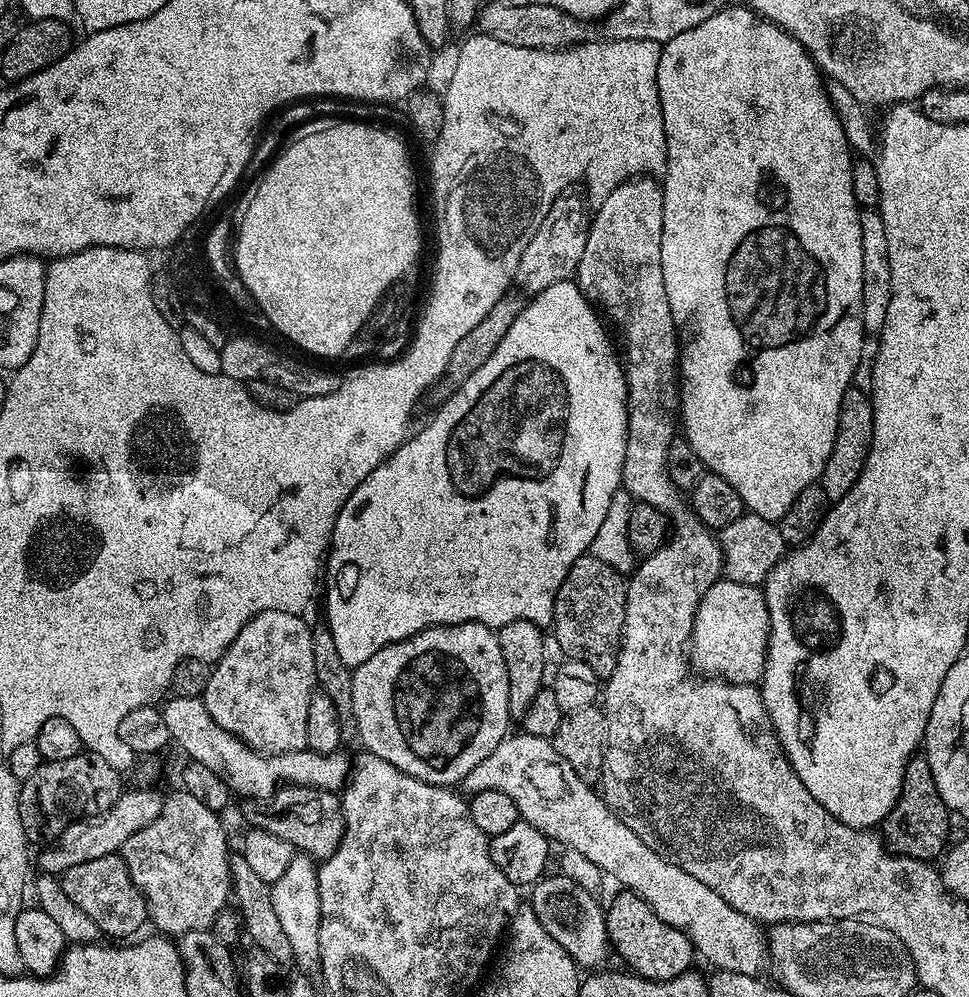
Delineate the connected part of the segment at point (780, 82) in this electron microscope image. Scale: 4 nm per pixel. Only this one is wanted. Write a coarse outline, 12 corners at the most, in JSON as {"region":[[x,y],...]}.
{"region":[[747,6],[667,40],[682,432],[819,481],[862,322],[854,152]]}

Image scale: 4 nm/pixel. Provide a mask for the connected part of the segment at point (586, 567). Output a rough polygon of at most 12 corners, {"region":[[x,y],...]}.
{"region":[[585,554],[551,631],[569,660],[607,678],[626,622],[625,577]]}

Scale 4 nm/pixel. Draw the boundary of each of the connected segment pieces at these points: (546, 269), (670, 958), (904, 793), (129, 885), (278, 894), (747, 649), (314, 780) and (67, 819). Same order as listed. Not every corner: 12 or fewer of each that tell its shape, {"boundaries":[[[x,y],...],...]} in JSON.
{"boundaries":[[[561,192],[514,273],[535,294],[575,277],[590,223],[585,197]],[[627,890],[606,904],[613,953],[635,975],[693,967],[690,938]],[[912,756],[882,825],[898,856],[935,861],[950,813],[927,756]],[[123,855],[70,866],[60,888],[105,937],[149,923]],[[293,855],[274,910],[303,971],[320,966],[318,864]],[[721,578],[687,650],[701,677],[756,686],[770,614],[754,584]],[[199,696],[162,711],[188,760],[233,793],[271,798],[290,784],[339,793],[344,750],[257,752],[222,730]],[[81,750],[19,785],[29,845],[118,802],[122,774]]]}

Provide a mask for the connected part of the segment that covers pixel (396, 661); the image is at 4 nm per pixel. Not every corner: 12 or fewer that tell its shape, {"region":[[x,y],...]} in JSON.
{"region":[[423,628],[351,669],[359,743],[456,786],[509,735],[500,637]]}

